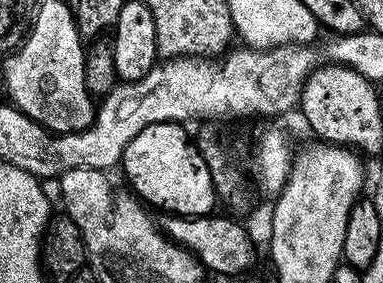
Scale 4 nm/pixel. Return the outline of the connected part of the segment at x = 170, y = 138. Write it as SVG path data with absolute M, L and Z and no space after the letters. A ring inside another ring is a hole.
M175 121L142 127L142 131L130 139L130 147L126 147L122 170L128 176L131 192L153 210L165 209L165 214L177 217L206 217L218 202L216 185L203 152L198 145L196 149L184 129L187 128Z

